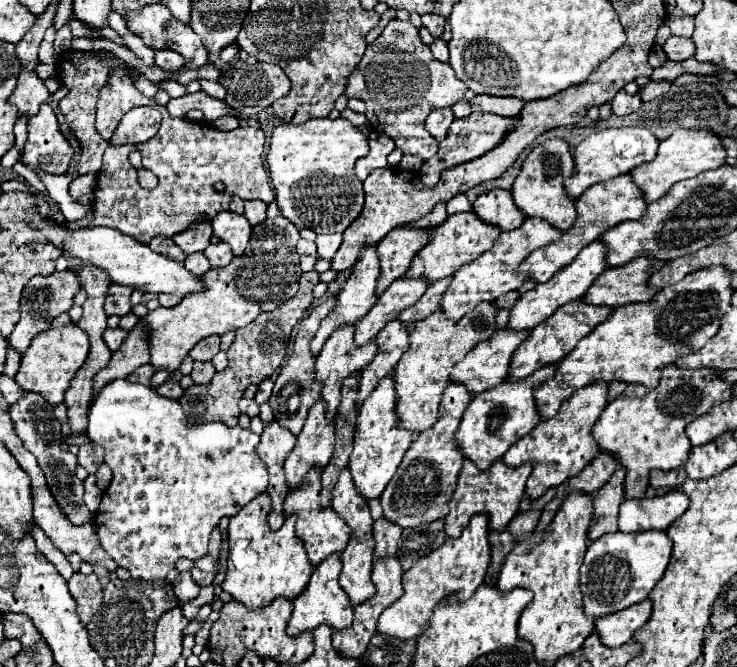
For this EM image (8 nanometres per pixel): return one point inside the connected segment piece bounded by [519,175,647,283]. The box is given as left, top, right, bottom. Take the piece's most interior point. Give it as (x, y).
(602, 206)

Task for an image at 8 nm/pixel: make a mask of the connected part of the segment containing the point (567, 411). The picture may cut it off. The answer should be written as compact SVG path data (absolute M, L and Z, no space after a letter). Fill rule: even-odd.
M591 383L589 387L583 387L573 395L573 399L567 399L561 405L561 411L553 419L543 419L525 435L525 439L519 439L505 455L503 461L511 467L523 465L527 461L533 463L533 473L527 481L527 495L537 499L547 491L549 487L561 485L567 477L577 475L593 457L599 455L599 447L591 435L591 429L595 421L599 419L601 411L607 407L607 383Z

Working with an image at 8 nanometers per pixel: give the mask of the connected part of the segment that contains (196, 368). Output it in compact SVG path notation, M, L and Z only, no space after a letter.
M195 363L193 365L193 371L191 371L191 377L197 385L207 385L215 375L215 367L211 363Z

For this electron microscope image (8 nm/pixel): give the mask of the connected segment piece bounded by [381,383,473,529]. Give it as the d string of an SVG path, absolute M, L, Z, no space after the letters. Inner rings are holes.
M449 383L449 387L443 391L441 407L439 407L439 421L417 435L417 439L407 449L401 465L397 467L397 473L387 483L381 505L383 515L397 523L399 527L421 527L431 521L443 519L449 513L449 499L455 491L457 477L461 473L463 455L461 449L455 443L455 431L461 423L463 411L471 403L473 395L463 387L461 383Z

